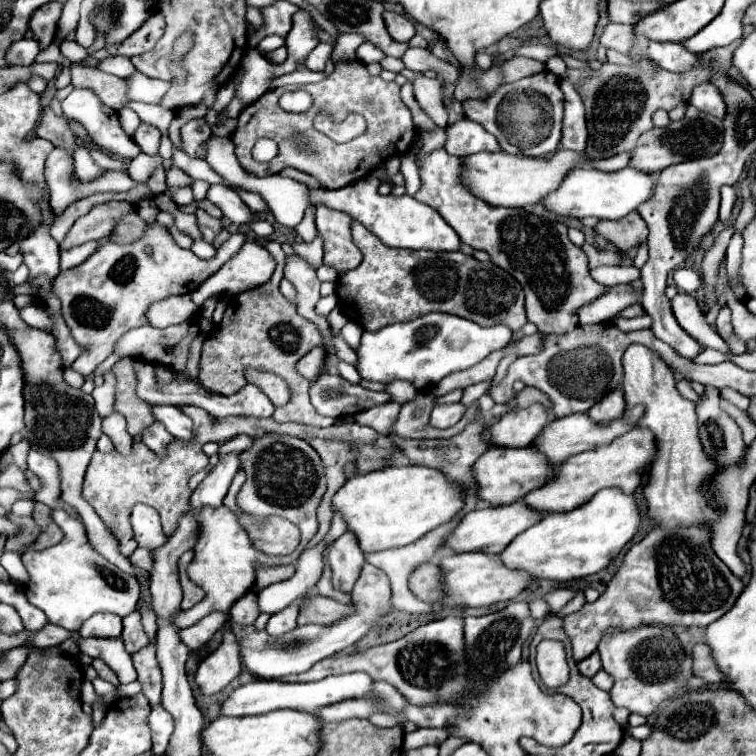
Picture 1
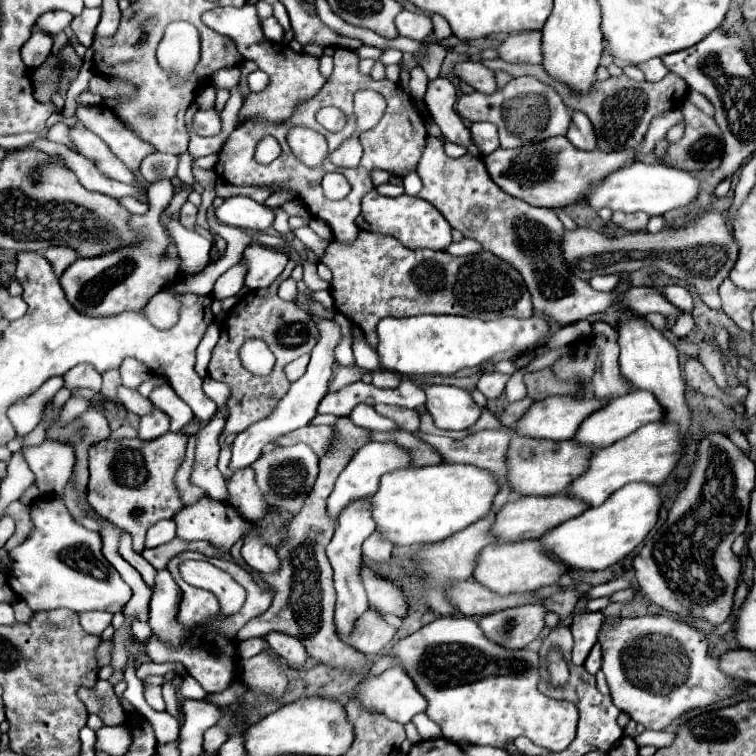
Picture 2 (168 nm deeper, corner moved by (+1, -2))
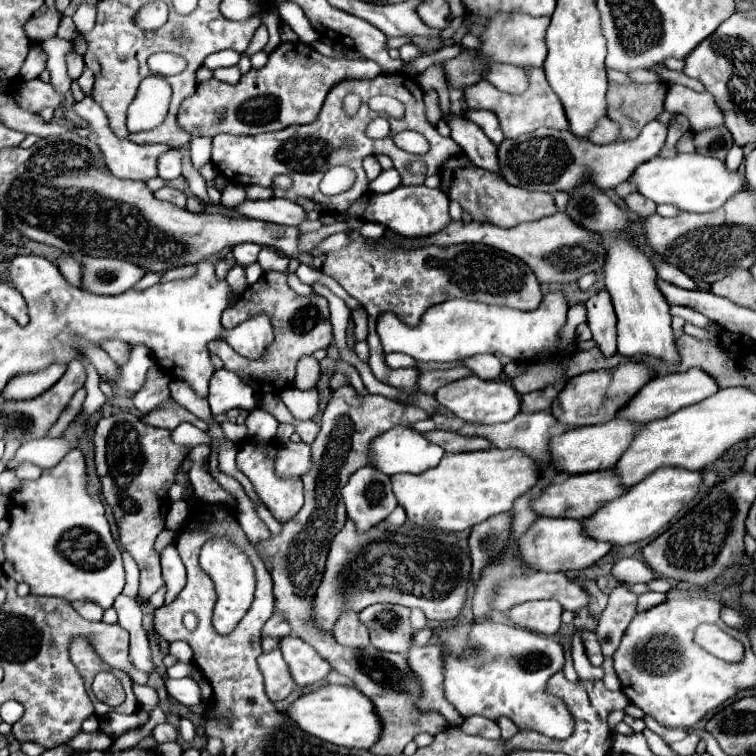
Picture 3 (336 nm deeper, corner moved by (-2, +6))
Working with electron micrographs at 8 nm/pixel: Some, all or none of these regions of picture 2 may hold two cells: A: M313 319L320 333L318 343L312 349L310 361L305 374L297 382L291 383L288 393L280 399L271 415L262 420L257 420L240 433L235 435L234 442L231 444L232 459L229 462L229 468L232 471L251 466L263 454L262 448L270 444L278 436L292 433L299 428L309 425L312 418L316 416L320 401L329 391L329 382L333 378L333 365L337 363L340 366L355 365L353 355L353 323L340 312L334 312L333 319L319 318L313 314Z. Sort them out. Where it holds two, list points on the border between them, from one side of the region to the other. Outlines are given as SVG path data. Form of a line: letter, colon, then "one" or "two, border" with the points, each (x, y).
A: two, border (333, 319), (340, 332), (340, 339), (333, 348), (335, 362)

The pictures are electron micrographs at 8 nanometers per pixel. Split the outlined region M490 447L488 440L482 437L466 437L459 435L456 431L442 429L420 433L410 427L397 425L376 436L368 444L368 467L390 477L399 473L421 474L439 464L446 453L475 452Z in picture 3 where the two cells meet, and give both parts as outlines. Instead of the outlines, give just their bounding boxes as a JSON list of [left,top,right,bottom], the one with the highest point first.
[[367,425,445,477],[422,429,491,453]]

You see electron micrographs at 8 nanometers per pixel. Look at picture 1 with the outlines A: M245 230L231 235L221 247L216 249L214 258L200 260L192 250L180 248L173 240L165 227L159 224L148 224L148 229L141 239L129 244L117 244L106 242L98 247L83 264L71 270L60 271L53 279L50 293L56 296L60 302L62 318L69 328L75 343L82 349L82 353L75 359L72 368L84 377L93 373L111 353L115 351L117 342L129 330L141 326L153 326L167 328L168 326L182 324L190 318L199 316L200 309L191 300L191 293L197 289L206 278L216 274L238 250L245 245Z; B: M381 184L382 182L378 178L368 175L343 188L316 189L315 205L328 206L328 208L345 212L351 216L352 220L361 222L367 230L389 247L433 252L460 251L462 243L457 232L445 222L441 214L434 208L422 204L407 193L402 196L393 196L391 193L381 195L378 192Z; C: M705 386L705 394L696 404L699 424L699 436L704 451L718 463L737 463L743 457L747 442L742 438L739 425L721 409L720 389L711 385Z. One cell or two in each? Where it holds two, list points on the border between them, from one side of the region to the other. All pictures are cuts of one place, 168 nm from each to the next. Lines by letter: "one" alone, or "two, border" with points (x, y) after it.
A: two, border (189, 295), (173, 294), (157, 301), (147, 311), (147, 318), (150, 324)
B: one
C: one

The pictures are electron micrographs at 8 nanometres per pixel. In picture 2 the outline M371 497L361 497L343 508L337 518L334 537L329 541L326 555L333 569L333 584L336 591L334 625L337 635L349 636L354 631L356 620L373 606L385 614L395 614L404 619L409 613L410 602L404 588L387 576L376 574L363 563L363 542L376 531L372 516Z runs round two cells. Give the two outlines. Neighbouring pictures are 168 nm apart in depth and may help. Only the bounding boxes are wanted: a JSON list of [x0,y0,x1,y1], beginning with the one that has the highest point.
[[326,497,376,636],[360,563,410,619]]

